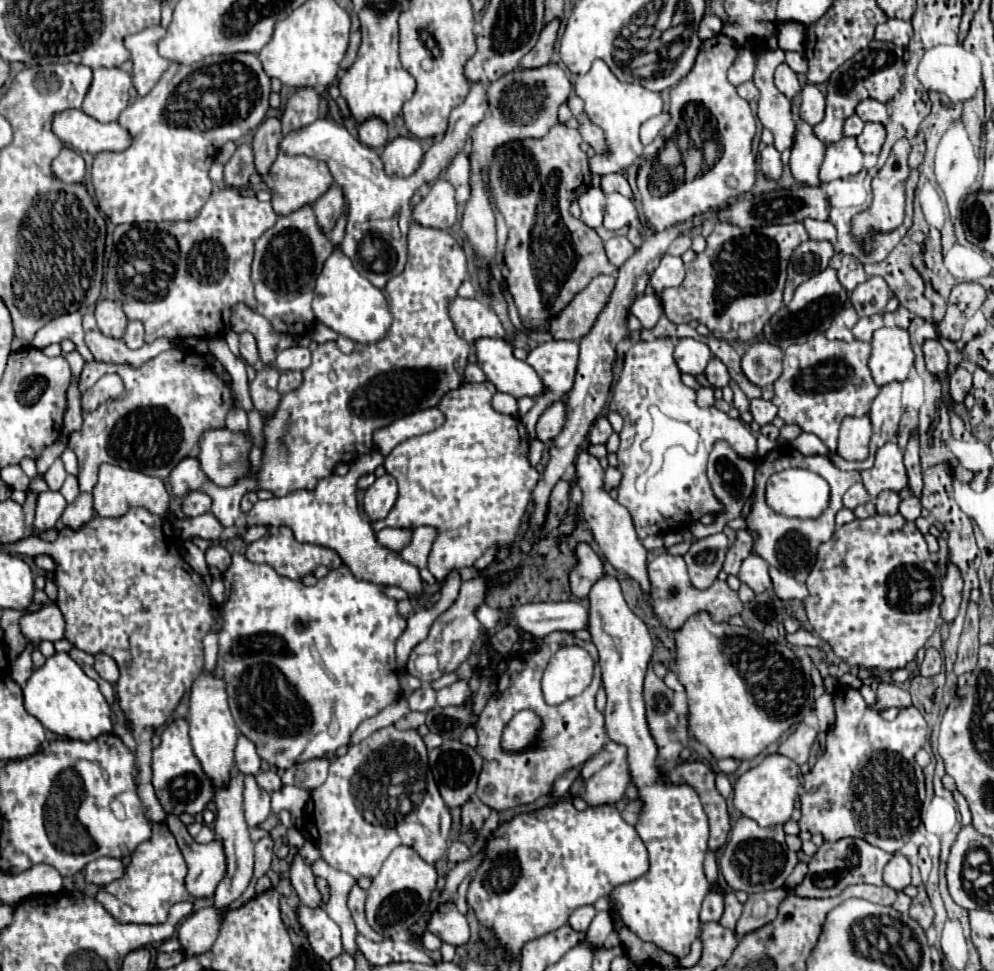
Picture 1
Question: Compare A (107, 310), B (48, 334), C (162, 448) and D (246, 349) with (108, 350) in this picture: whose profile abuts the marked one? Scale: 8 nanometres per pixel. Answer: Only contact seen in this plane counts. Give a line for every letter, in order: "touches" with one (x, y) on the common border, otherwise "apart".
A: touches (106, 335)
B: touches (88, 346)
C: touches (130, 364)
D: apart

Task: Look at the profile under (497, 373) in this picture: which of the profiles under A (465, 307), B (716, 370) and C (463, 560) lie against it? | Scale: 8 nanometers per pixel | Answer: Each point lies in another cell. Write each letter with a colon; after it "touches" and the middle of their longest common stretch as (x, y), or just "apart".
A: touches (488, 337)
B: apart
C: touches (493, 385)

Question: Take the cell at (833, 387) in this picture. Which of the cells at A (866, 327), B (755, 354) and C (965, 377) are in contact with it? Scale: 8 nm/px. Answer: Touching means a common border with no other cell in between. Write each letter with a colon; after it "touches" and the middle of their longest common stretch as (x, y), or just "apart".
A: touches (862, 340)
B: touches (781, 369)
C: apart

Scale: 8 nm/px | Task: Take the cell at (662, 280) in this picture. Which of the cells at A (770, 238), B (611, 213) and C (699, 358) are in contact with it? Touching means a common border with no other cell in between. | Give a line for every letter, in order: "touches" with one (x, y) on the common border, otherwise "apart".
A: touches (680, 284)
B: apart
C: apart

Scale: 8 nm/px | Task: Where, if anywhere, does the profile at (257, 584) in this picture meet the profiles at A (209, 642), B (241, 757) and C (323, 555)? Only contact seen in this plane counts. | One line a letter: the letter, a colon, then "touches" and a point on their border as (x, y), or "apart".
A: touches (217, 649)
B: touches (253, 744)
C: touches (270, 567)

